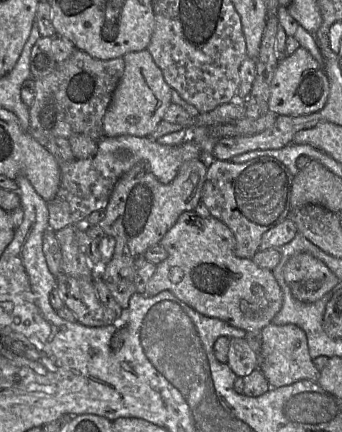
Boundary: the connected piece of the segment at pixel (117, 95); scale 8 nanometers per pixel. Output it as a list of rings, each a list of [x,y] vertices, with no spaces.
[[[148,49],[126,53],[122,58],[125,68],[103,117],[104,135],[149,137],[164,119],[167,108],[172,104],[172,88],[165,81],[161,69]]]

